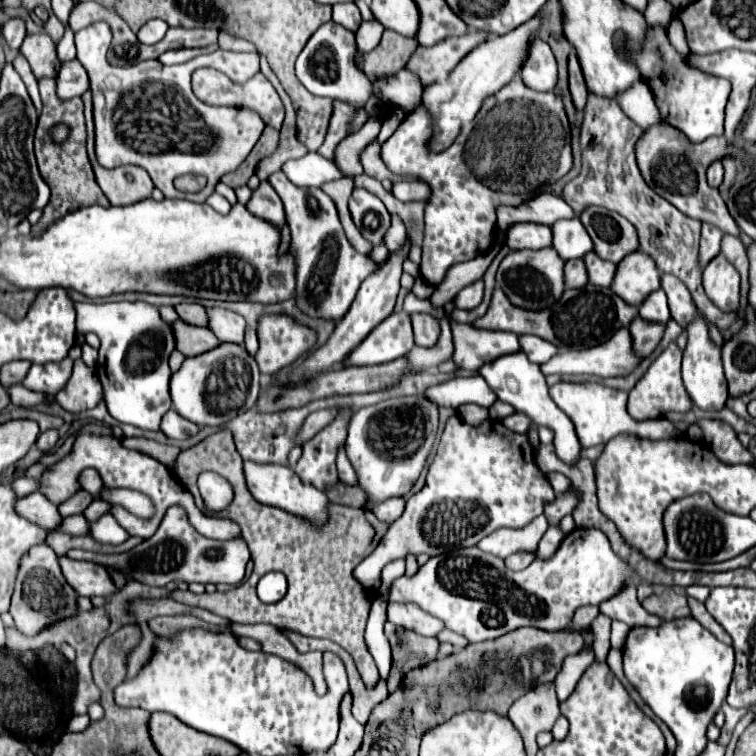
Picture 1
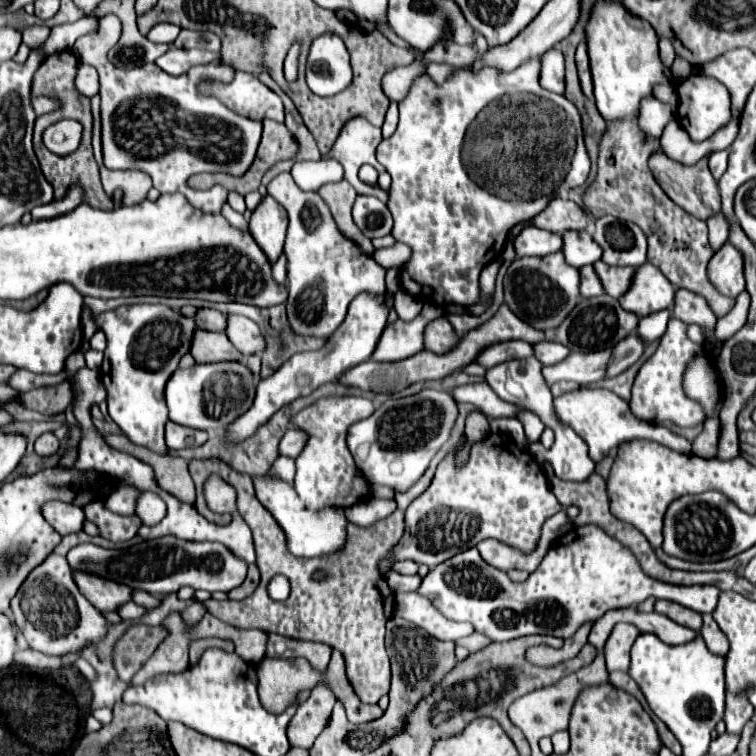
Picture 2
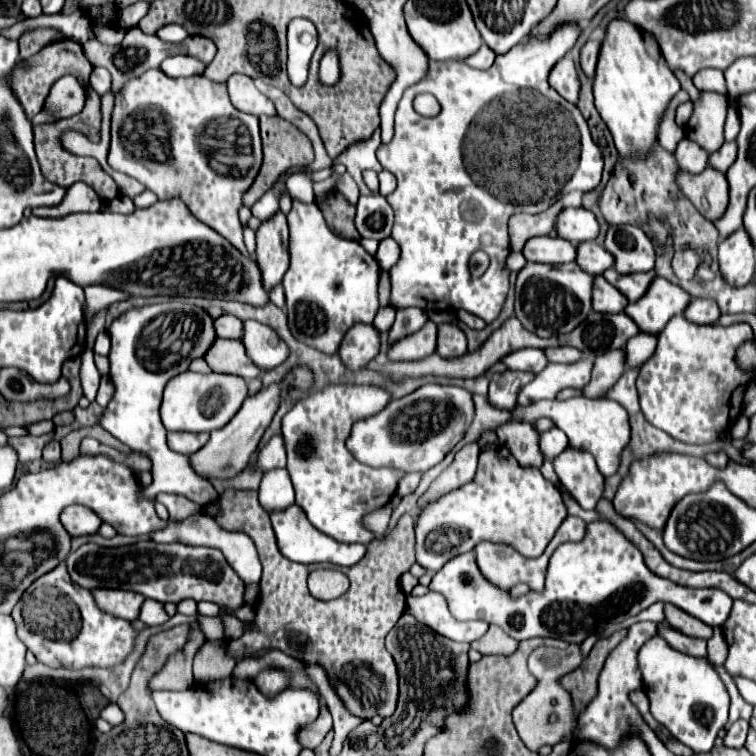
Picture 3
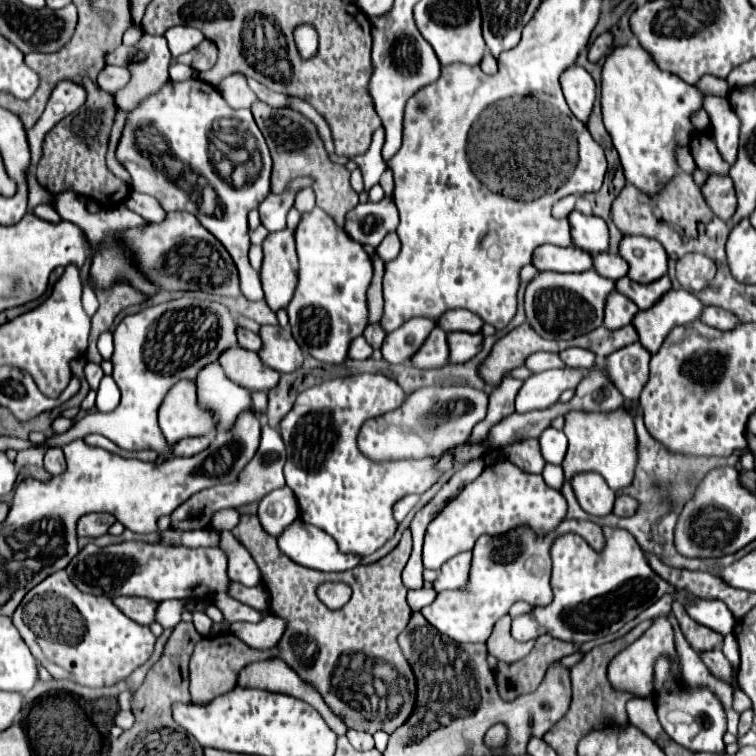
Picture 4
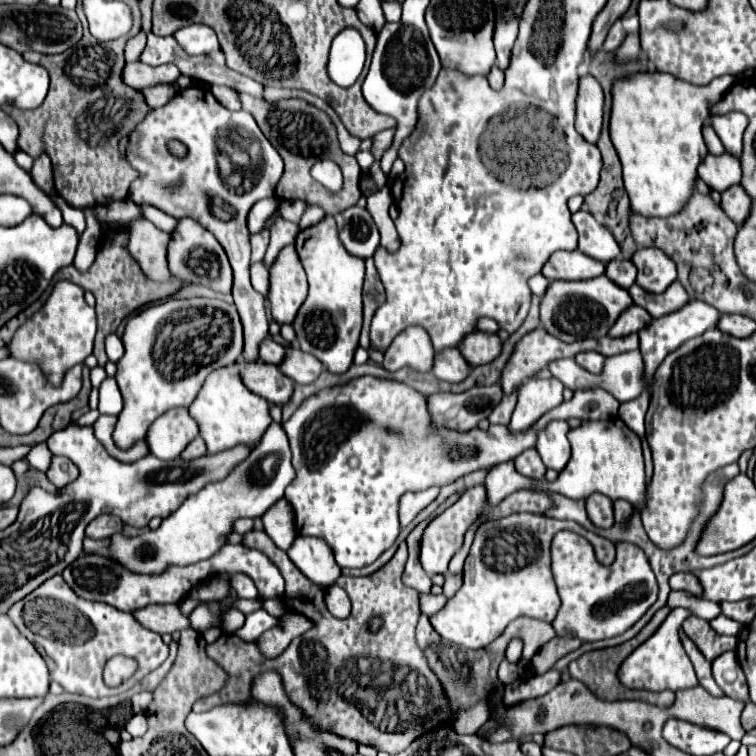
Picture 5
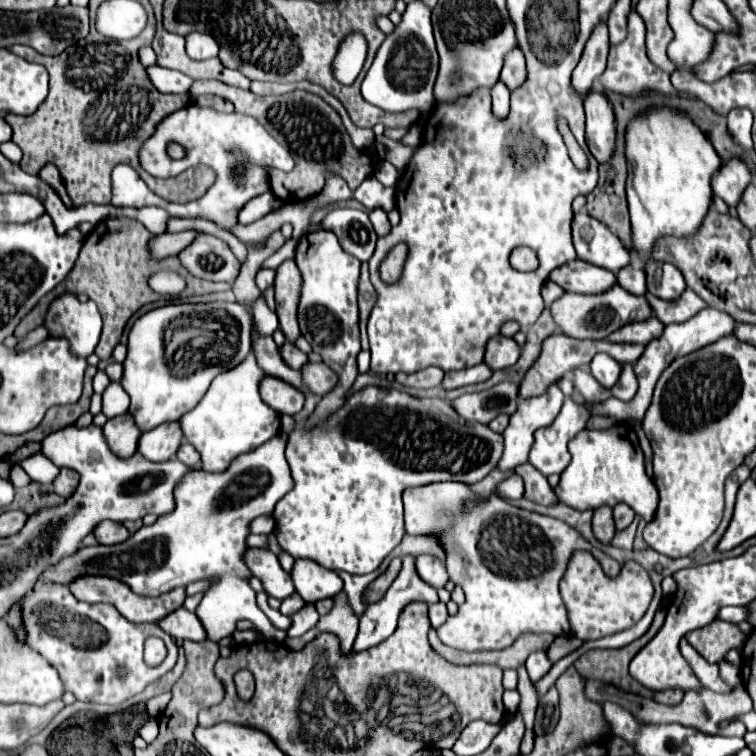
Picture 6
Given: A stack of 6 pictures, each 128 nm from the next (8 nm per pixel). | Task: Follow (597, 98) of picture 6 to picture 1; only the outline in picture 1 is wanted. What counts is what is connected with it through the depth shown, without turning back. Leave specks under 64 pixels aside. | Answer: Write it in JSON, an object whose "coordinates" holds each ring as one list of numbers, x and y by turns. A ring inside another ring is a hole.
{"coordinates":[[538,36,530,40,528,54,520,66,518,76,528,88,538,92,550,92,556,86,558,72,556,72,554,54,550,46]]}

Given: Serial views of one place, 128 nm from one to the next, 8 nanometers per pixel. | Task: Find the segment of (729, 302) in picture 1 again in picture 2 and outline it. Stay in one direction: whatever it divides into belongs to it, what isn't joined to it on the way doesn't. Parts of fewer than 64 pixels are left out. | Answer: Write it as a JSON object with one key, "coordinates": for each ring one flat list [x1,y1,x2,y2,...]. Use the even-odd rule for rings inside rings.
{"coordinates":[[724,244,708,262,708,280,720,294,730,298,736,298,746,288,744,260,732,244]]}

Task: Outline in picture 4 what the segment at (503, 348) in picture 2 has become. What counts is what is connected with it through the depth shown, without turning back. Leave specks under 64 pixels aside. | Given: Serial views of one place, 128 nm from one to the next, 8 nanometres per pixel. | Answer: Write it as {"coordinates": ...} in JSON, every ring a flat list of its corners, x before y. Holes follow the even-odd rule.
{"coordinates":[[534,352,526,358,524,366,532,372,532,374,538,374,538,372,544,372,544,370,550,370,550,368,564,368,562,360,552,354,552,352]]}

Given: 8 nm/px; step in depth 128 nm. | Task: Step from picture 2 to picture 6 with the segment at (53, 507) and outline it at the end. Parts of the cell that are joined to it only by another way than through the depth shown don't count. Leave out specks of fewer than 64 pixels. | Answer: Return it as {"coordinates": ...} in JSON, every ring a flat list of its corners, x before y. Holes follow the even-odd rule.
{"coordinates":[[104,520,100,522,96,528,94,528,94,536,100,544,106,544,106,546,112,546,112,544,120,544,124,542,130,532,120,524,120,522,112,522,112,520]]}

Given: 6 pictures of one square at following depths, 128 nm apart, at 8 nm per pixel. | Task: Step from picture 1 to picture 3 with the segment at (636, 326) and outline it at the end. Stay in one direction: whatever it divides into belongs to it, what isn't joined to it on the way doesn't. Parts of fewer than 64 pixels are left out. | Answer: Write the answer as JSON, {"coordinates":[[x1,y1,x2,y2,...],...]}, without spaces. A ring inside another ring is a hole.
{"coordinates":[[620,348,614,352,606,352,594,360,592,380,584,388,584,396,590,396,590,398,604,396,606,390,616,384,616,380,626,370,626,356,624,354,626,354,626,350]]}

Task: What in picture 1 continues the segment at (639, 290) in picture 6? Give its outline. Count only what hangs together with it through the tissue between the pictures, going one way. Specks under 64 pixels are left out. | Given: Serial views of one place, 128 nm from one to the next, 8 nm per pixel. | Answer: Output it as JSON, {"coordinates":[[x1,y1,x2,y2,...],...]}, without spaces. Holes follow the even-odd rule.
{"coordinates":[[556,220,552,228,552,248,558,252,562,260,582,258,586,252,592,250,592,240,580,220]]}

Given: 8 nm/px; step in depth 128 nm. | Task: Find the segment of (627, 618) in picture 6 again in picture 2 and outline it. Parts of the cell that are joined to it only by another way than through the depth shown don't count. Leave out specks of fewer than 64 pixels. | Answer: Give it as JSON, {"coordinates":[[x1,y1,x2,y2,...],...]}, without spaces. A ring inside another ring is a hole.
{"coordinates":[[594,524,576,526,576,530,570,530,564,536,560,536,560,540,552,544,548,554,540,562,540,566,524,582,512,582,504,570,484,564,476,548,468,548,452,556,444,564,438,564,436,568,432,568,422,578,422,584,416,592,426,596,448,620,468,622,474,626,476,632,484,634,492,642,506,642,506,640,528,636,528,634,548,634,548,636,566,640,580,628,580,624,588,620,594,622,612,608,638,606,648,596,684,604,686,608,692,608,700,614,712,612,712,608,716,608,716,600,720,594,716,586,676,586,676,584,660,582,660,580,650,580,642,572,640,564,636,564,636,558,632,556,632,552,628,552,628,548,624,548,620,542,608,538,608,534,596,528]]}

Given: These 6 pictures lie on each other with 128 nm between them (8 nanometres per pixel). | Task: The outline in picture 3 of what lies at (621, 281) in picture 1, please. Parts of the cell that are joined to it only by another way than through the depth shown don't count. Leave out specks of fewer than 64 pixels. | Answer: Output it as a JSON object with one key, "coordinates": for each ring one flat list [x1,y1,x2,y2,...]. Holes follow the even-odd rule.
{"coordinates":[[656,276,650,282,648,292,640,300,628,304,624,308,624,312,628,316,632,316,632,320,636,320,636,324,642,332,658,334,658,332,662,332,664,324,672,316,684,312,688,302,690,302,688,292,684,292,680,286]]}

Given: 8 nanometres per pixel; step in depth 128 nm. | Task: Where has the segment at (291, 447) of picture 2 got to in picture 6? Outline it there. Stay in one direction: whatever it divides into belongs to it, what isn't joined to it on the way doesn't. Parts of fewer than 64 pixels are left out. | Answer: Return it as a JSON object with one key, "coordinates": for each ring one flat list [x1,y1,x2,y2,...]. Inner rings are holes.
{"coordinates":[[276,434,272,440,256,448,256,452,248,452,244,456,238,456,232,460,230,468,226,472,210,474,204,470,194,470,190,472,178,486,176,486,176,510,170,514,164,514,156,520,152,526,142,526,136,534,132,534,126,542,114,544,114,546,90,546,90,548,80,548,76,554,66,556,60,560,60,564,48,568,44,576,40,578,38,586,48,582,60,582,60,584,70,584,76,580,76,576,84,574,102,574,102,576,112,576,136,590,136,594,146,594,146,596,158,596,162,592,168,592,176,586,186,586,190,582,196,582,200,578,212,578,218,576,218,582,212,584,206,592,202,602,198,604,196,615,200,618,208,640,220,642,222,638,232,636,236,630,238,620,250,620,256,624,260,632,264,632,266,640,274,642,284,642,286,632,272,626,272,622,266,618,266,614,258,608,256,604,256,592,248,584,248,576,252,576,244,564,244,550,246,550,246,536,248,536,248,524,262,514,272,514,272,508,280,500,280,496,286,496,288,490,292,490,294,480,290,476,290,466,284,456,286,448,286,434]]}

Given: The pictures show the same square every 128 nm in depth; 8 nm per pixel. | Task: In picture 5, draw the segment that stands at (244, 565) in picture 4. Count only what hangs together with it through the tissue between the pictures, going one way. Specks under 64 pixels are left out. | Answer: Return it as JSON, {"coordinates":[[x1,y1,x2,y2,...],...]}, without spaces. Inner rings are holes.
{"coordinates":[[242,572,230,574,230,584,232,588,236,588,236,594,240,598,258,598,258,590,248,574,242,574]]}

